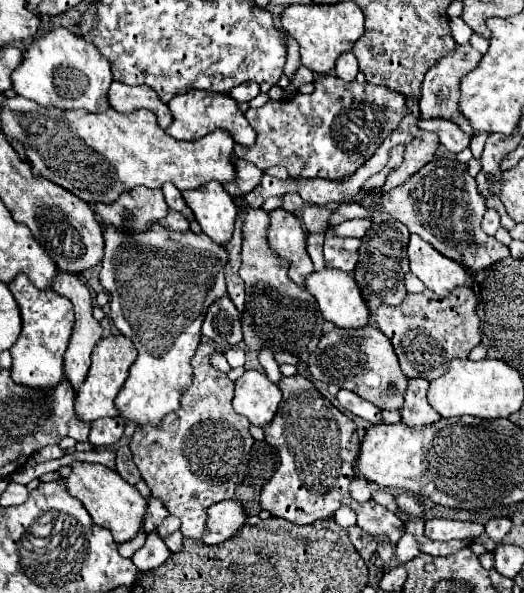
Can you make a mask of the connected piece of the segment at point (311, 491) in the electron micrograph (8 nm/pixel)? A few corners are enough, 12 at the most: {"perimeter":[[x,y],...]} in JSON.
{"perimeter":[[301,374],[263,432],[281,464],[261,508],[313,524],[341,506],[397,544],[403,520],[351,498],[355,422]]}

